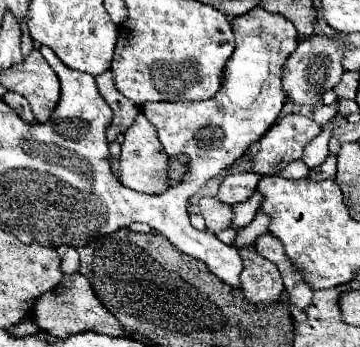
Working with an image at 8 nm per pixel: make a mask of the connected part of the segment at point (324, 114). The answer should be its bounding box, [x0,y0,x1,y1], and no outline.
[314,104,338,124]

